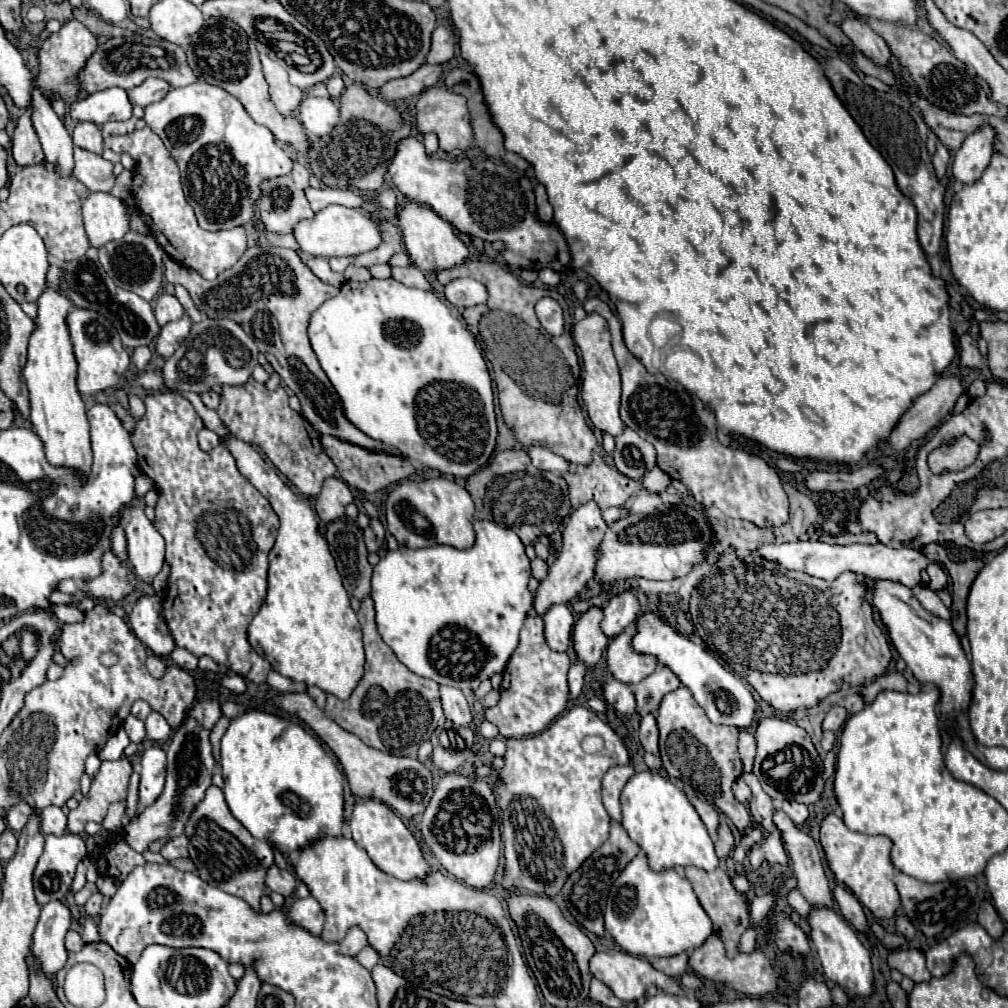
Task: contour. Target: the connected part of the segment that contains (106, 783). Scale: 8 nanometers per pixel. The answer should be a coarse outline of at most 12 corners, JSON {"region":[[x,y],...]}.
{"region":[[123,756],[101,762],[89,794],[69,810],[67,830],[83,836],[109,804],[127,796],[133,768]]}

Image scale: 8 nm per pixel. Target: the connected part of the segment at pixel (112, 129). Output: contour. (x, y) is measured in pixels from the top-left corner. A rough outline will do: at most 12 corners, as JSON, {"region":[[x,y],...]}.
{"region":[[135,118],[103,124],[103,136],[129,134]]}

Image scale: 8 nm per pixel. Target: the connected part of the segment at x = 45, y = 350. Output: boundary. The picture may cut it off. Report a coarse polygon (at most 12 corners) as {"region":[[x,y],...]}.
{"region":[[47,270],[23,368],[29,420],[53,466],[87,474],[89,422],[59,294]]}

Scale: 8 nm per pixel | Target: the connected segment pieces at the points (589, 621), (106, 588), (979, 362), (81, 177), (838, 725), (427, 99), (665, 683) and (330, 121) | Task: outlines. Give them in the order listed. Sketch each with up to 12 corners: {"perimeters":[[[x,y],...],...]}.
{"perimeters":[[[591,606],[575,624],[575,652],[589,668],[611,640],[603,608]],[[115,554],[103,556],[103,574],[83,582],[91,598],[119,602],[137,578]],[[961,336],[961,366],[983,368],[977,342]],[[75,148],[75,178],[89,192],[111,192],[113,164]],[[833,706],[823,720],[823,730],[839,732],[847,710]],[[429,88],[417,106],[417,130],[439,148],[469,150],[467,98]],[[657,666],[633,688],[637,714],[659,708],[667,692],[681,686],[667,666]],[[307,96],[301,122],[315,136],[331,134],[339,106]]]}

